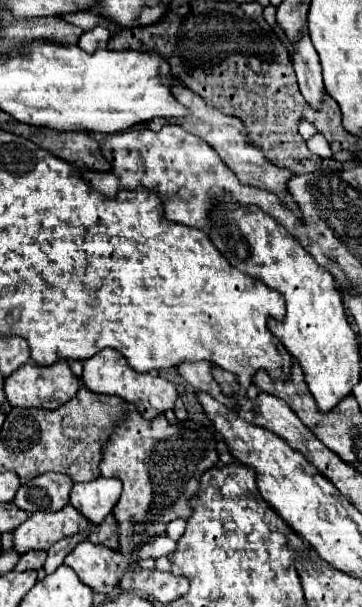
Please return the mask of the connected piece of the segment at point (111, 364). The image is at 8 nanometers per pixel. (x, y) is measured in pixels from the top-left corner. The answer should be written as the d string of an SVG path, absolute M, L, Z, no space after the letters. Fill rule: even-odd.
M102 349L94 357L86 359L84 361L84 373L82 373L80 379L94 393L116 395L116 397L122 397L124 401L136 405L136 409L146 419L154 419L154 417L162 415L164 411L174 409L174 403L178 399L178 391L170 381L166 381L164 377L160 377L156 373L138 373L138 371L134 371L128 365L128 361L122 357L122 353L118 353L116 349Z

